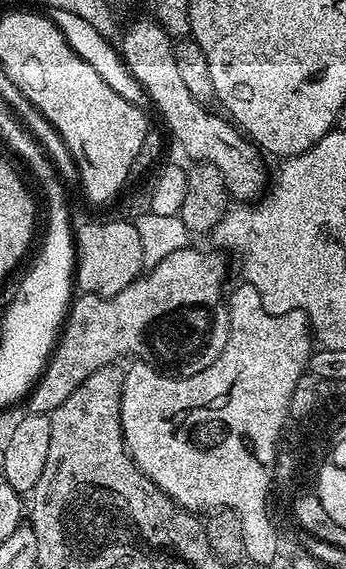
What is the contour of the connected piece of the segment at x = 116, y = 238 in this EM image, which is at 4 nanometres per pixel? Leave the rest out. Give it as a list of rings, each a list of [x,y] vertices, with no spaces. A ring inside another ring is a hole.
[[[131,220],[94,221],[80,227],[78,225],[74,238],[76,264],[74,281],[82,293],[111,297],[130,285],[145,266],[139,229]]]

